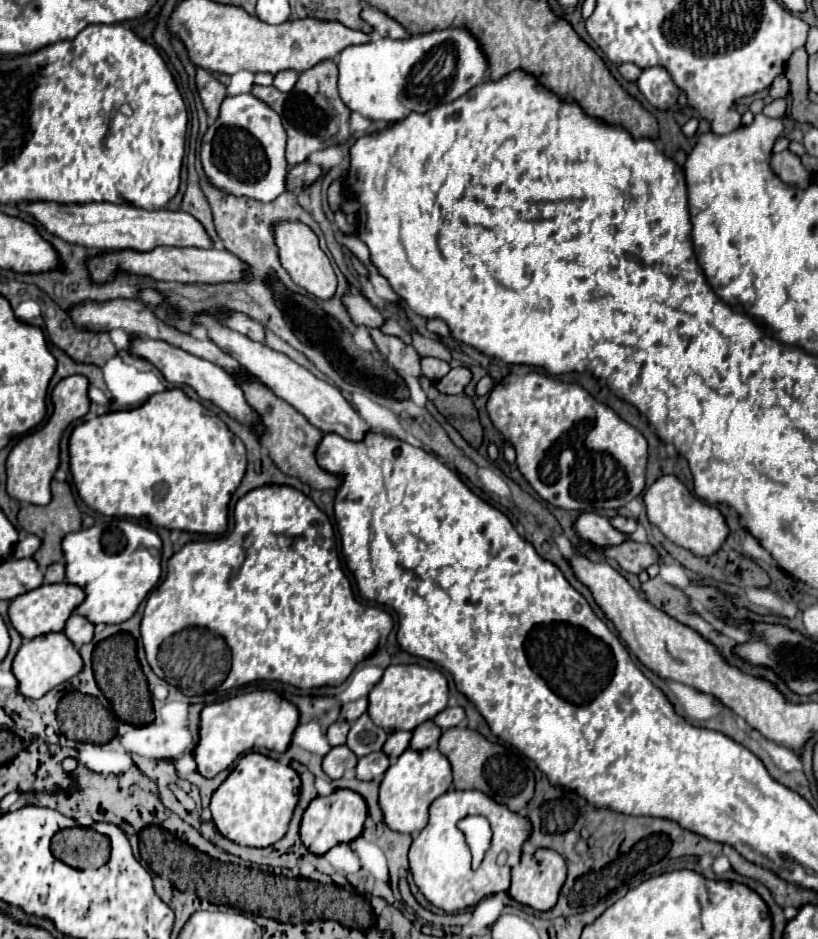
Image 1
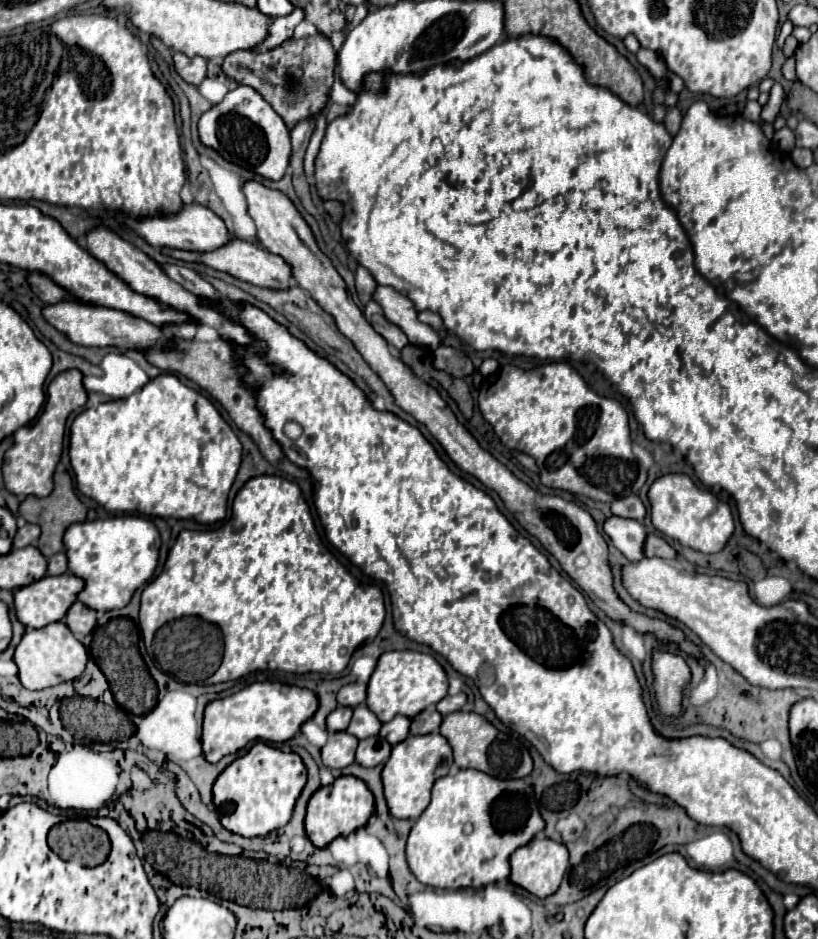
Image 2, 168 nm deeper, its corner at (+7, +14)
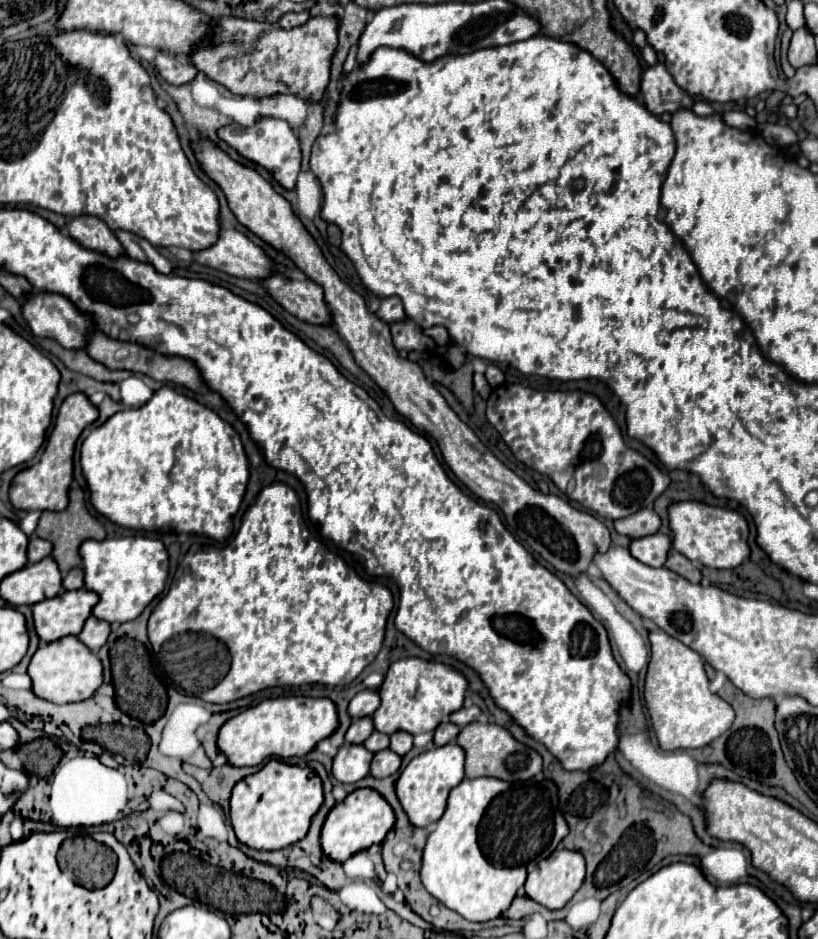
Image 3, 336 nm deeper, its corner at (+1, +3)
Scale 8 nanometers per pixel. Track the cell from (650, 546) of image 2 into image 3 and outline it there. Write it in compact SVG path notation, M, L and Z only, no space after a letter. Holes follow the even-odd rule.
M676 550L670 552L670 556L668 556L668 560L666 560L666 568L672 570L672 572L676 572L676 574L680 574L680 576L684 576L686 580L690 580L690 582L694 582L694 584L700 584L700 580L702 580L700 568L698 568L694 562L686 560L686 556L682 556L682 554L676 552Z

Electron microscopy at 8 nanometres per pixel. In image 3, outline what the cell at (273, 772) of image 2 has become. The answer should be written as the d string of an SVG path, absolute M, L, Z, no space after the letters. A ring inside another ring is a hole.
M270 760L260 772L246 776L234 786L230 820L236 838L254 850L282 850L308 834L312 816L324 802L322 780L312 768L298 768Z

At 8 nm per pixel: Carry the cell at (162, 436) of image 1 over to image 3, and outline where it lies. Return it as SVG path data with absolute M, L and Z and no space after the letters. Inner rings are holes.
M162 386L152 400L134 410L108 418L82 442L82 472L90 486L94 508L112 522L142 532L186 532L224 542L232 534L232 520L248 484L248 458L238 432L216 412Z

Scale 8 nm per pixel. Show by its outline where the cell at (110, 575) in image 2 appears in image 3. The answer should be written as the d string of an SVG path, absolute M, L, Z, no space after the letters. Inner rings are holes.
M128 536L128 538L106 538L106 540L86 540L80 546L80 556L84 560L84 584L86 590L92 590L100 596L100 602L94 606L94 616L106 622L130 622L142 614L142 610L162 594L168 578L168 552L160 540L144 538L144 536Z

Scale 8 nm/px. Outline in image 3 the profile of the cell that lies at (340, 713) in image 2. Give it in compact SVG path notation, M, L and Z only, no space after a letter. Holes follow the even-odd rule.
M358 718L352 722L352 726L346 732L346 742L350 744L362 744L370 734L374 732L374 724L372 718Z

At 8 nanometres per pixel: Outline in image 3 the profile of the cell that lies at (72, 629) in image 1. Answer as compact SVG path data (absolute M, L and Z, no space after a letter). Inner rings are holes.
M90 616L90 620L86 620L82 632L78 634L80 642L84 642L90 650L102 648L106 644L110 636L110 624L104 620L98 620L96 616Z

